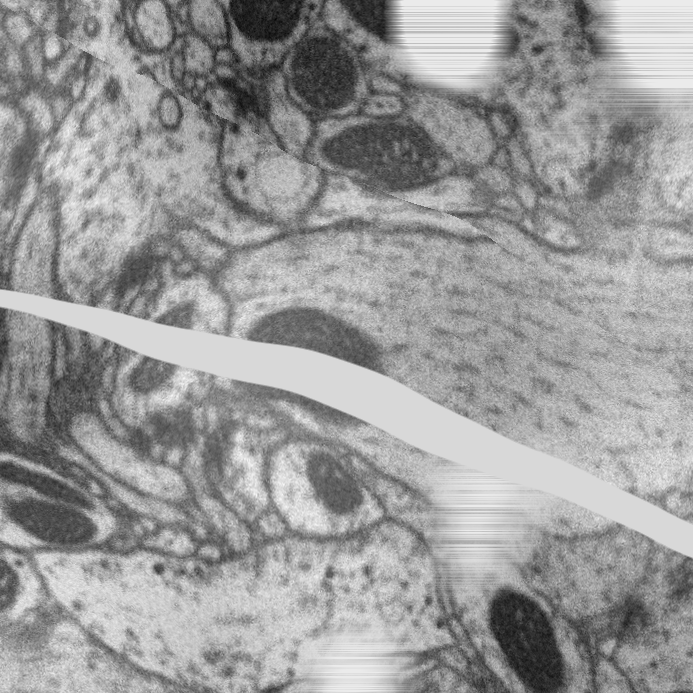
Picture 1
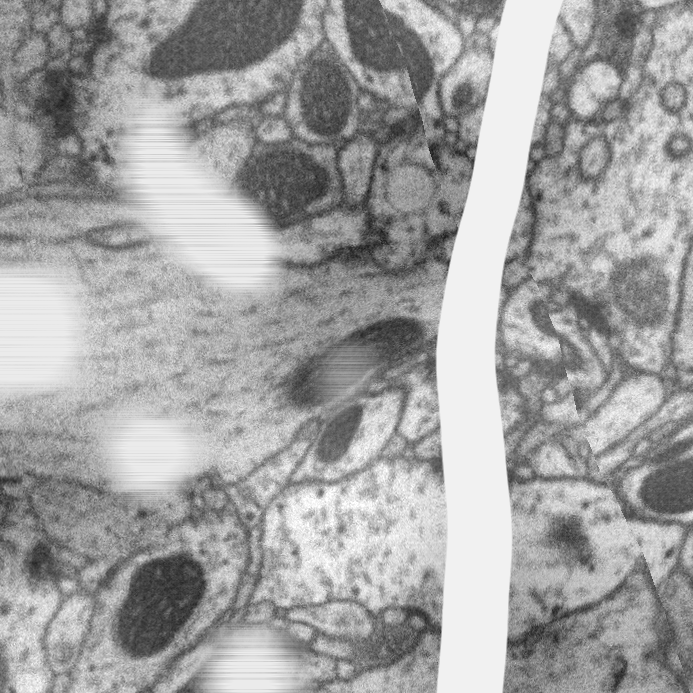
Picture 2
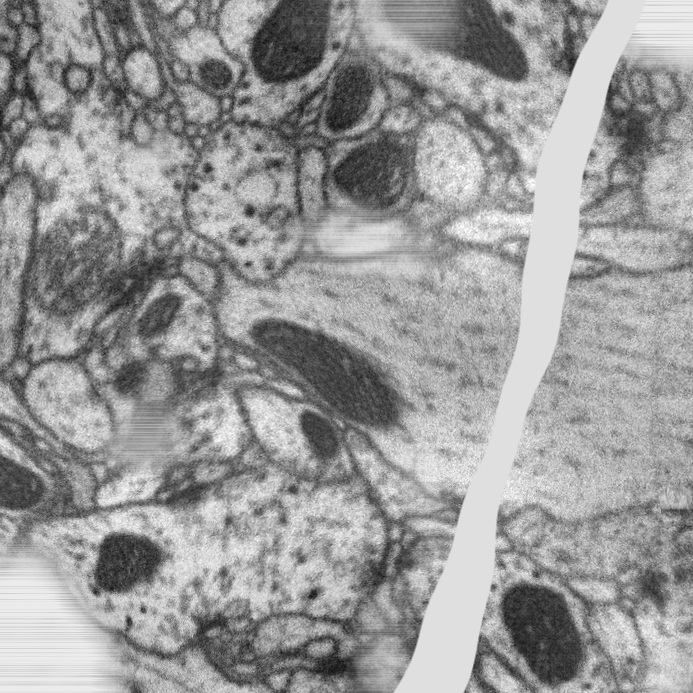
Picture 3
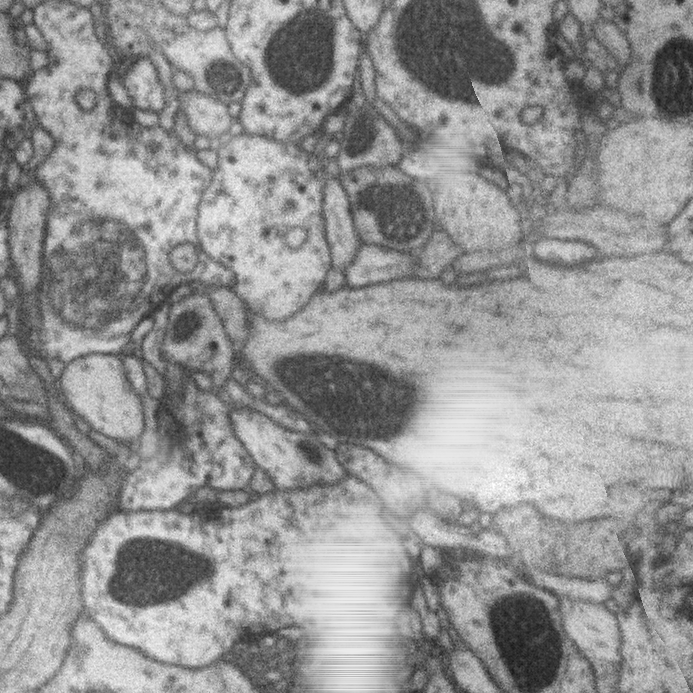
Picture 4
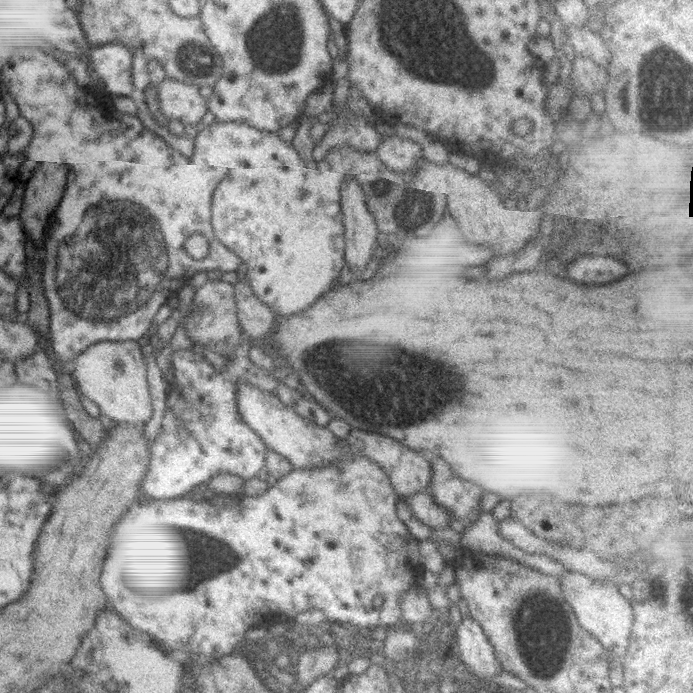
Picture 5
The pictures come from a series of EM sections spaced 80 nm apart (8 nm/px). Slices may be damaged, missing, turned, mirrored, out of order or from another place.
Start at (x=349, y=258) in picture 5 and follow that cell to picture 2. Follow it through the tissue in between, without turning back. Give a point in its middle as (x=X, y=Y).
(x=356, y=161)

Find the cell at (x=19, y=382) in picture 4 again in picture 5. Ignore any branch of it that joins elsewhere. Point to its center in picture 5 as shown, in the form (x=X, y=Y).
(x=15, y=341)

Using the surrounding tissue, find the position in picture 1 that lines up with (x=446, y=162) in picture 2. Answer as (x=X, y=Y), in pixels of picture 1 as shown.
(x=221, y=93)

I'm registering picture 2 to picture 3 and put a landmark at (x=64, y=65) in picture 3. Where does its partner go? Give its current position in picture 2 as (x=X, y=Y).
(x=682, y=82)

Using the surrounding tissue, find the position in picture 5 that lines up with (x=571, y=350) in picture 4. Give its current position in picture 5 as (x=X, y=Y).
(x=595, y=364)

